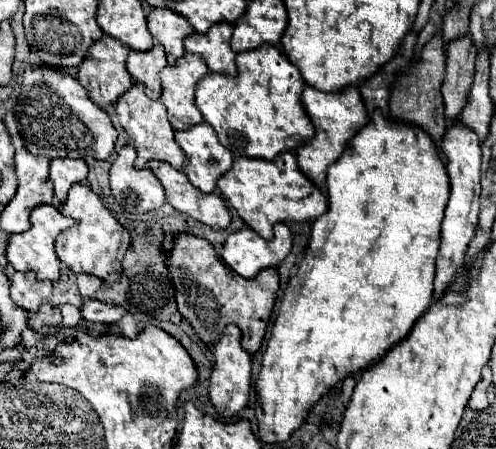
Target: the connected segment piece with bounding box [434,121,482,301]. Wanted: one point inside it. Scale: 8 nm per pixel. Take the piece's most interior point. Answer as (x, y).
(460, 146)

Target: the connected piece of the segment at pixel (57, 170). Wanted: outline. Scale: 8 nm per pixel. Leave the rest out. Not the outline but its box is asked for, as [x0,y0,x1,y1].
[50,159,88,203]

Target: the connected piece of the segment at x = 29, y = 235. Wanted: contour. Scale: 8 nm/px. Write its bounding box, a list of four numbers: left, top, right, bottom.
[6,203,72,281]

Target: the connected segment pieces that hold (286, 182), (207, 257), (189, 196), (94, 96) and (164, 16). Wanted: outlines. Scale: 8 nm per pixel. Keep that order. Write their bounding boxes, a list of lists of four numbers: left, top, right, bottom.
[[218,153,328,237],[166,233,280,355],[148,161,230,229],[78,35,134,109],[148,9,194,65]]

